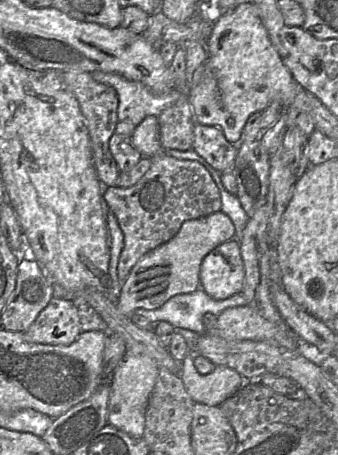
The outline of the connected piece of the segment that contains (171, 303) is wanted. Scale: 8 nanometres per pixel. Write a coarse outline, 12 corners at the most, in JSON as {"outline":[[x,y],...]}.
{"outline":[[199,287],[160,308],[137,309],[153,325],[202,334],[205,313],[246,304],[242,293],[216,300]]}

